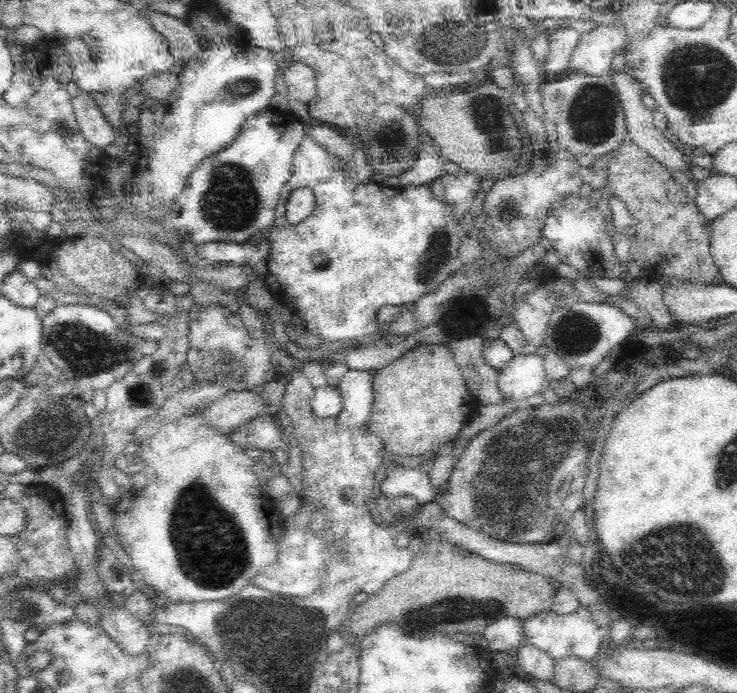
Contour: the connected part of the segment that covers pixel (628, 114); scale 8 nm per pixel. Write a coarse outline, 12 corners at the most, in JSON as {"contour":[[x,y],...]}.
{"contour":[[610,69],[628,138],[657,165],[687,170],[685,156],[654,126],[637,80]]}

